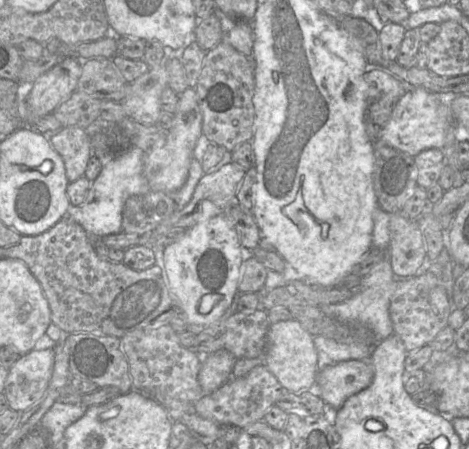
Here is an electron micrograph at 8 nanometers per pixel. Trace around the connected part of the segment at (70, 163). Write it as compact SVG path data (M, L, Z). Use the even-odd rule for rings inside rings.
M63 126L54 131L50 143L64 161L69 182L74 182L85 175L92 155L90 137L85 129Z

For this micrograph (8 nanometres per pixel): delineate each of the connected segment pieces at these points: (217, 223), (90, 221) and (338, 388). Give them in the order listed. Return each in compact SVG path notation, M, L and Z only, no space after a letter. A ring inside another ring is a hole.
M222 213L190 227L180 240L164 248L163 255L167 287L189 324L208 327L222 320L238 292L244 263L238 233L229 217ZM210 294L219 294L220 299L208 313L200 314L199 301Z
M131 147L113 157L100 159L103 163L97 178L92 181L85 201L79 205L71 205L67 216L80 224L88 234L105 236L122 232L122 214L125 201L132 195L143 195L151 189L144 175L145 152Z
M346 360L318 371L316 386L324 403L339 410L352 395L368 387L374 376L369 360Z

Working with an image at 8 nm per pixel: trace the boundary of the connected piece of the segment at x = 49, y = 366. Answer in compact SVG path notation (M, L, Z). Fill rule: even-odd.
M54 349L22 354L10 367L4 384L4 393L11 410L27 411L41 399L53 373Z

